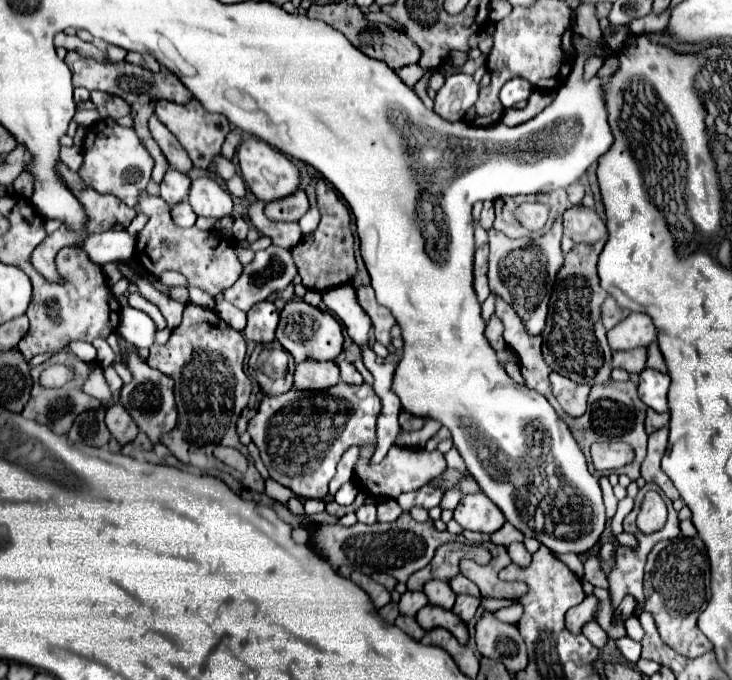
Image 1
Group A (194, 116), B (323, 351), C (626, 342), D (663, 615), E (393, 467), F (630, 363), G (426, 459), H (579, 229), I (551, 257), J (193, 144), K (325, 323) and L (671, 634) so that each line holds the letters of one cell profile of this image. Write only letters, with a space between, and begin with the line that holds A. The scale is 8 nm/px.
A J
B K
C
D L
E G
F
H
I

